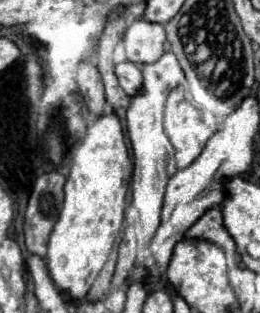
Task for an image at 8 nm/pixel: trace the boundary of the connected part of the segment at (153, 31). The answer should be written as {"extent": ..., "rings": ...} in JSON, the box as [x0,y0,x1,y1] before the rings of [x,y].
{"extent":[123,19,165,65],"rings":[[[135,19],[123,35],[127,59],[137,65],[157,61],[163,55],[163,43],[165,27],[161,23],[151,23],[145,19]]]}

